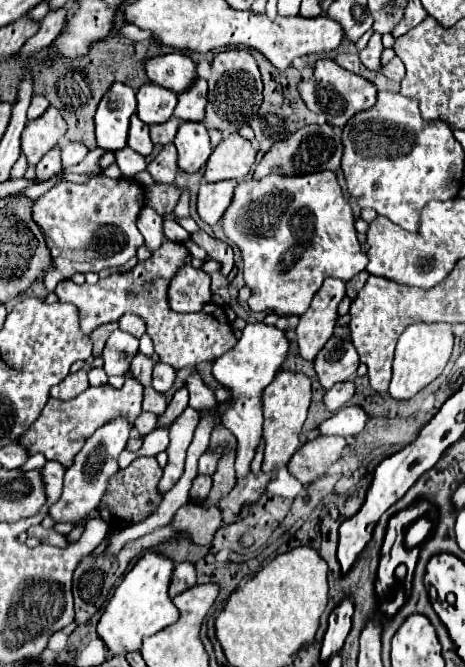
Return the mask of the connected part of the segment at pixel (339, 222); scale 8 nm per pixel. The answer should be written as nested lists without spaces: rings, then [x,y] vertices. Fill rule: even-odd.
[[[320,171],[304,177],[280,177],[278,173],[270,173],[262,179],[240,179],[232,195],[232,205],[228,205],[218,223],[226,235],[226,241],[240,251],[244,283],[252,291],[248,299],[248,307],[252,311],[270,309],[278,317],[300,317],[326,277],[350,281],[366,267],[366,255],[362,253],[356,237],[354,213],[338,185],[334,171]]]

